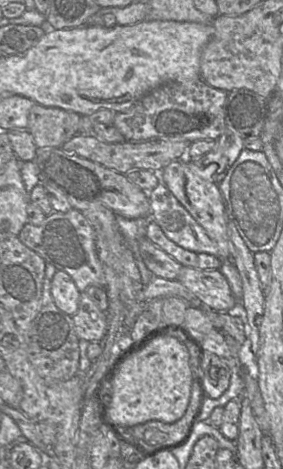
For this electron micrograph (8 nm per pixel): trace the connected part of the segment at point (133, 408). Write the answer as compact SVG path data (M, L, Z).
M160 336L128 358L119 368L112 385L107 415L120 426L134 426L148 421L173 423L186 412L193 375L189 351L178 339Z

